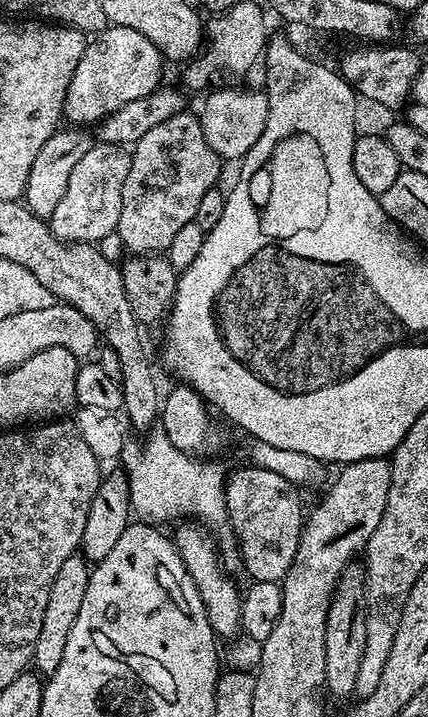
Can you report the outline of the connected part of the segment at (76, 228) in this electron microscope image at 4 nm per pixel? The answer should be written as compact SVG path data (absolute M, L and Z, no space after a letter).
M107 142L93 143L86 154L82 154L78 166L70 170L66 190L62 194L62 202L54 209L50 217L52 232L60 240L66 240L69 244L96 244L109 235L115 233L118 226L118 218L122 214L122 186L126 186L126 174L130 174L130 162L132 161L129 149L119 144Z

